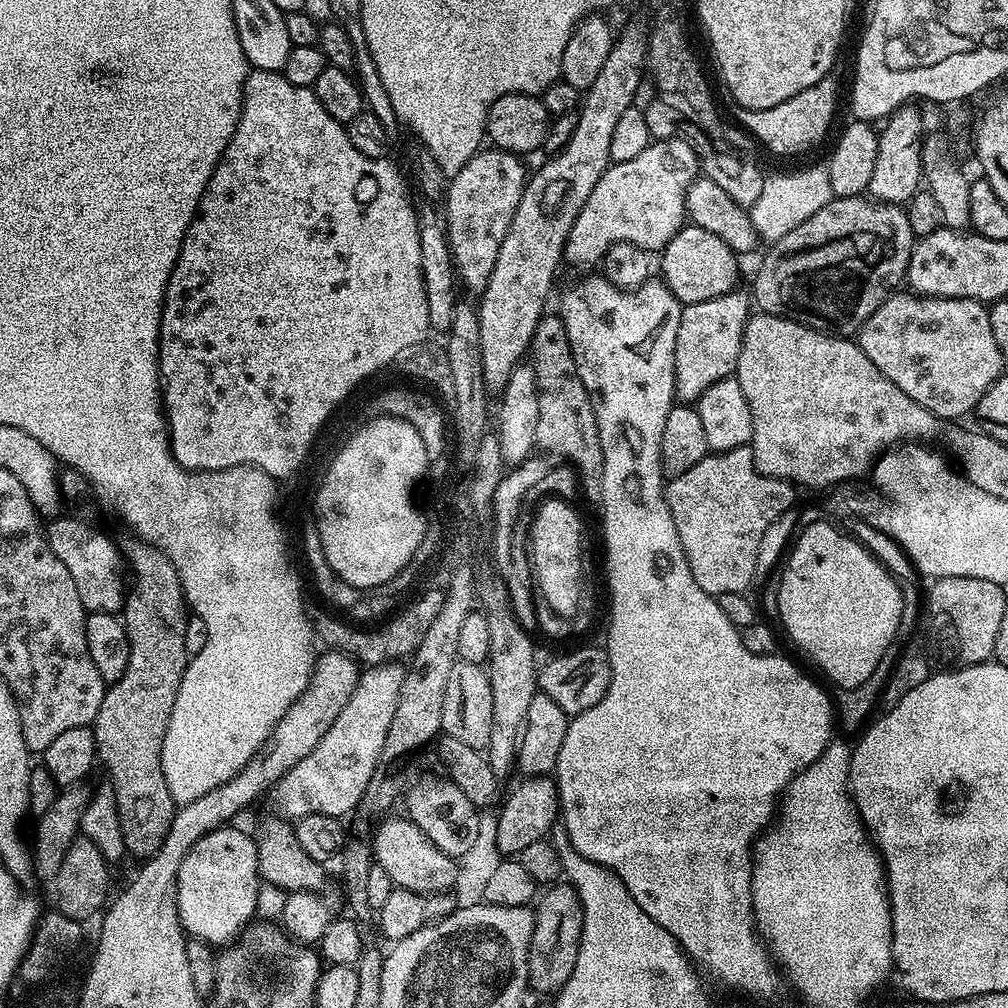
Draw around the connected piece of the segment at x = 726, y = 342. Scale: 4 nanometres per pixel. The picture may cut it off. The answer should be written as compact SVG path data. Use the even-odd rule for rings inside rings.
M733 290L706 302L685 304L680 310L680 325L674 350L676 400L695 402L714 382L727 380L736 371L738 354L742 350L742 334L750 315L747 291Z

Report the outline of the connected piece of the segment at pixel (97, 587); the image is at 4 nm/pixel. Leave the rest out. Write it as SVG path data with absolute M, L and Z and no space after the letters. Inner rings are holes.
M53 519L47 525L48 545L54 550L58 562L70 570L70 578L74 578L74 586L78 586L78 598L82 598L84 611L119 613L126 595L126 564L122 552L116 549L115 542L106 533L95 532L80 520L64 519Z

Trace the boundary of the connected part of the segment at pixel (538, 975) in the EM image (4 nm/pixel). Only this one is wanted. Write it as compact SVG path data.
M557 882L547 889L544 897L539 897L535 905L536 925L530 938L530 950L528 951L528 982L531 991L540 996L555 997L570 982L570 974L574 974L574 966L578 962L578 946L582 942L582 902L578 894L567 882Z

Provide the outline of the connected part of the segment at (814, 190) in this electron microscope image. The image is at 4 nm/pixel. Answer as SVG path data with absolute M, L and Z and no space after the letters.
M823 165L812 166L788 175L765 177L761 197L749 209L749 216L757 235L761 239L768 239L768 242L775 242L778 238L789 233L794 226L800 225L806 218L817 213L831 199L833 199L833 195L830 190L827 167Z

